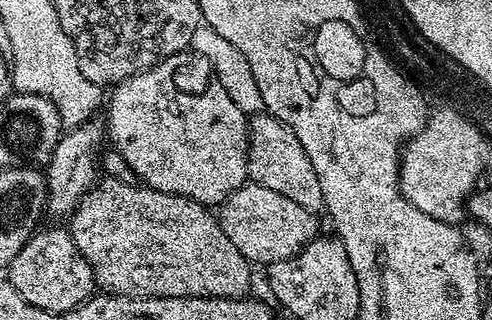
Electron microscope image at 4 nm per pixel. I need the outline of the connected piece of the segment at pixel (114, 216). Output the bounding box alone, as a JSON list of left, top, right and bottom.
[69,177,252,299]

